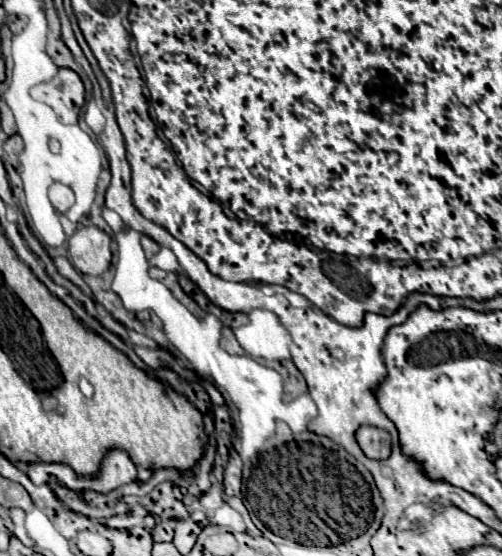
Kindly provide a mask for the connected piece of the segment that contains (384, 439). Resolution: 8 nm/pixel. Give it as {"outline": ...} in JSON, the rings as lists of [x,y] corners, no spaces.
{"outline":[[[363,425],[355,431],[355,441],[369,459],[387,459],[391,453],[391,437],[385,429]]]}

